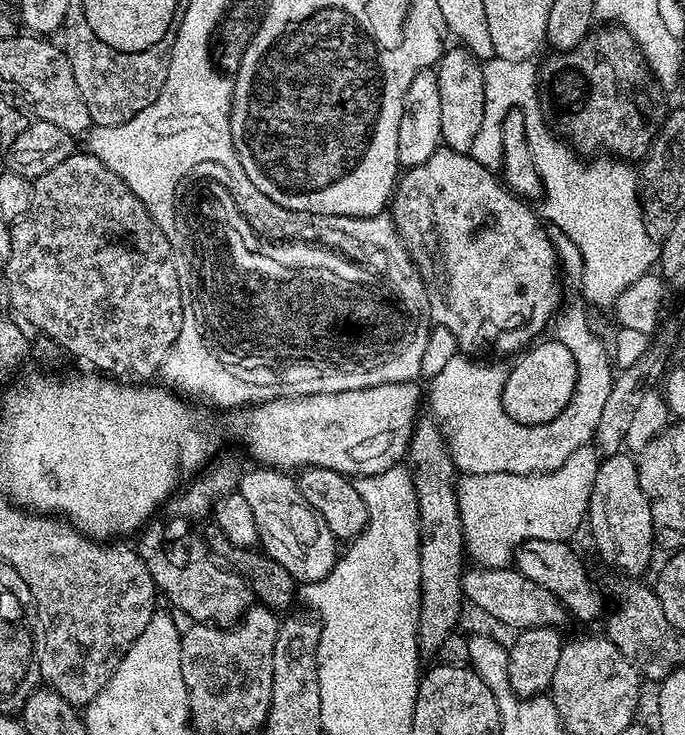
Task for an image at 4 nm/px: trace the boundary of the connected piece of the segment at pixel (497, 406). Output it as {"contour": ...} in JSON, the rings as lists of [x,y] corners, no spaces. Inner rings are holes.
{"contour":[[[568,320],[558,333],[560,343],[570,350],[576,363],[576,389],[562,414],[545,424],[519,424],[510,419],[504,412],[500,395],[508,377],[509,365],[475,364],[475,359],[467,355],[452,356],[436,372],[432,380],[432,389],[427,389],[426,404],[432,407],[431,419],[435,420],[444,435],[444,445],[452,455],[452,462],[461,473],[469,476],[485,476],[486,474],[502,474],[510,472],[514,476],[531,476],[547,474],[555,468],[562,467],[580,448],[587,448],[593,443],[598,430],[598,418],[602,418],[602,410],[606,406],[606,398],[610,398],[610,390],[614,383],[614,367],[608,361],[608,352],[604,344],[592,333],[592,328],[584,320]]]}

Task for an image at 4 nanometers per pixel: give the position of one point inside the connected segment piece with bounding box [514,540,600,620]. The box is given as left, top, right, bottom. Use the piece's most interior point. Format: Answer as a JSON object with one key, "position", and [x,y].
{"position":[551,564]}

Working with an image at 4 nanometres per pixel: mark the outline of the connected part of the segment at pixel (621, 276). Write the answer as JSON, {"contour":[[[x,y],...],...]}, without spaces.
{"contour":[[[620,158],[604,159],[608,160],[590,160],[592,172],[580,172],[580,168],[576,168],[576,172],[560,172],[560,176],[576,180],[580,188],[568,188],[572,200],[560,200],[560,204],[552,204],[552,208],[540,204],[538,208],[539,215],[576,247],[584,267],[580,272],[584,296],[600,308],[615,305],[630,285],[653,271],[658,260],[658,244],[648,233],[650,224],[641,208],[637,169]]]}

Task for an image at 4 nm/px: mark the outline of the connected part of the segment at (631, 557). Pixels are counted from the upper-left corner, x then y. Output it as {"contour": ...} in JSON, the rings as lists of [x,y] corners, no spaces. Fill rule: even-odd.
{"contour":[[[628,454],[605,456],[594,478],[594,486],[588,503],[586,528],[592,531],[592,540],[600,556],[612,568],[636,576],[648,568],[652,560],[654,537],[652,519],[646,494],[638,482],[637,461]]]}

